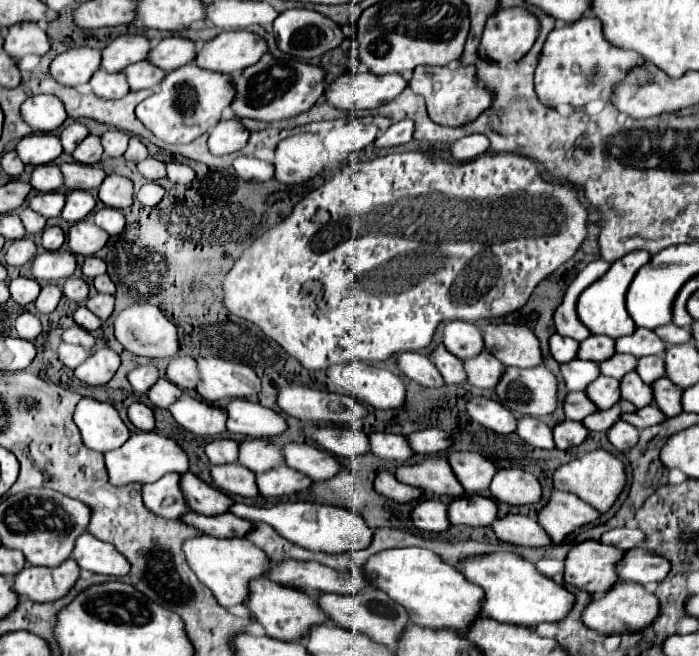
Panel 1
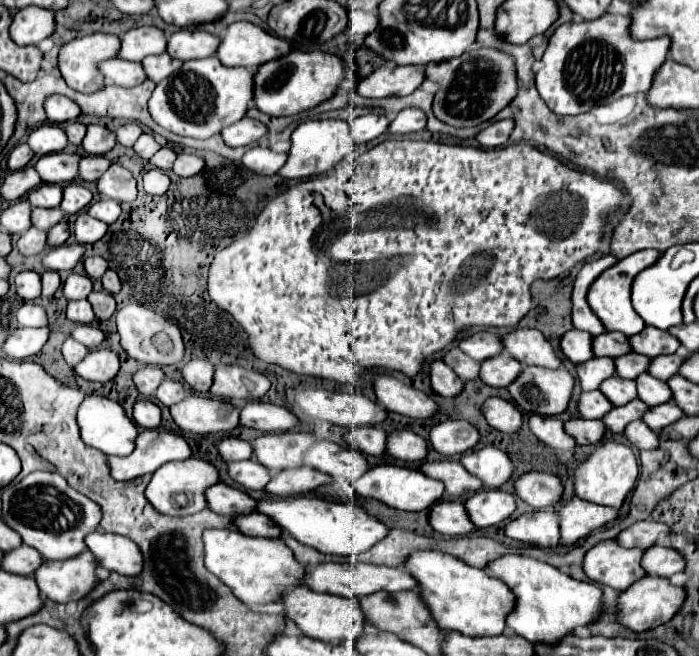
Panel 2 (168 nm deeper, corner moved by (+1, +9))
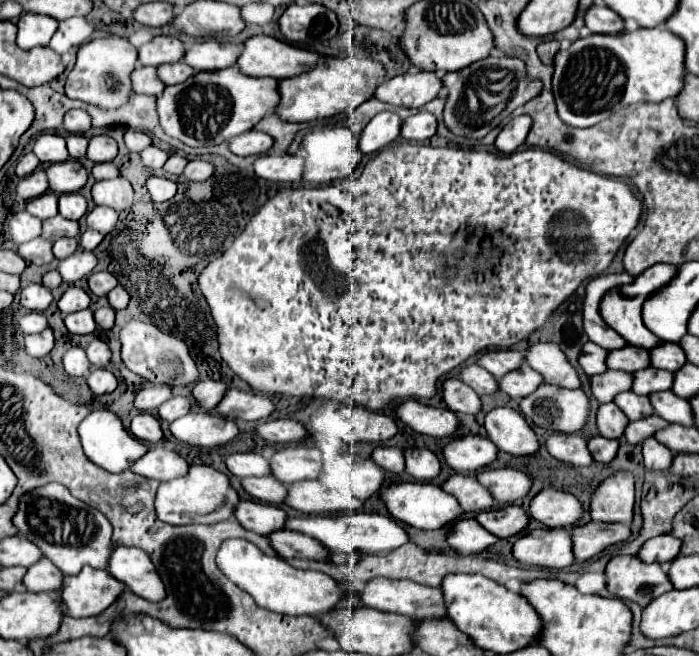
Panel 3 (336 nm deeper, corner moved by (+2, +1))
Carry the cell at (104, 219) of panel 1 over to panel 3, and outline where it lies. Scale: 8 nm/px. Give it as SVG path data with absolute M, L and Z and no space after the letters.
M95 206L89 214L87 214L87 226L101 232L101 234L109 234L117 224L117 212L109 206Z

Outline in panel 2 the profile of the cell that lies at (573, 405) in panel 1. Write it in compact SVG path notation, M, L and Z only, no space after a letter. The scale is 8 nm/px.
M600 390L582 392L578 398L578 412L582 418L602 418L610 408L610 400Z

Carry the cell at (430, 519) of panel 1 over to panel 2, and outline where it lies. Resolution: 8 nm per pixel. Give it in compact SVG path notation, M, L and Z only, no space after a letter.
M440 500L430 508L430 524L436 532L444 536L464 536L474 532L476 526L470 524L466 508L460 500Z

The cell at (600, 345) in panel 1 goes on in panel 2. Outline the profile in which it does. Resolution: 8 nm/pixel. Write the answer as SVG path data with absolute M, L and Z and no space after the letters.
M604 332L592 340L592 352L594 352L594 356L618 358L618 356L630 352L628 338L622 336L622 332Z

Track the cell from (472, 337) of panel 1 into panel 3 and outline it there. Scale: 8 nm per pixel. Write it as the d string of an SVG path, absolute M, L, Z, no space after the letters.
M489 350L479 358L479 366L489 370L497 380L503 378L507 372L517 370L525 362L523 352L517 350Z

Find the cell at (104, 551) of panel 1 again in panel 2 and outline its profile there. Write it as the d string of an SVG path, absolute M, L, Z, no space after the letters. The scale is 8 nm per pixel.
M92 532L84 538L84 542L98 560L98 564L110 572L136 576L136 572L142 570L140 548L120 534Z

